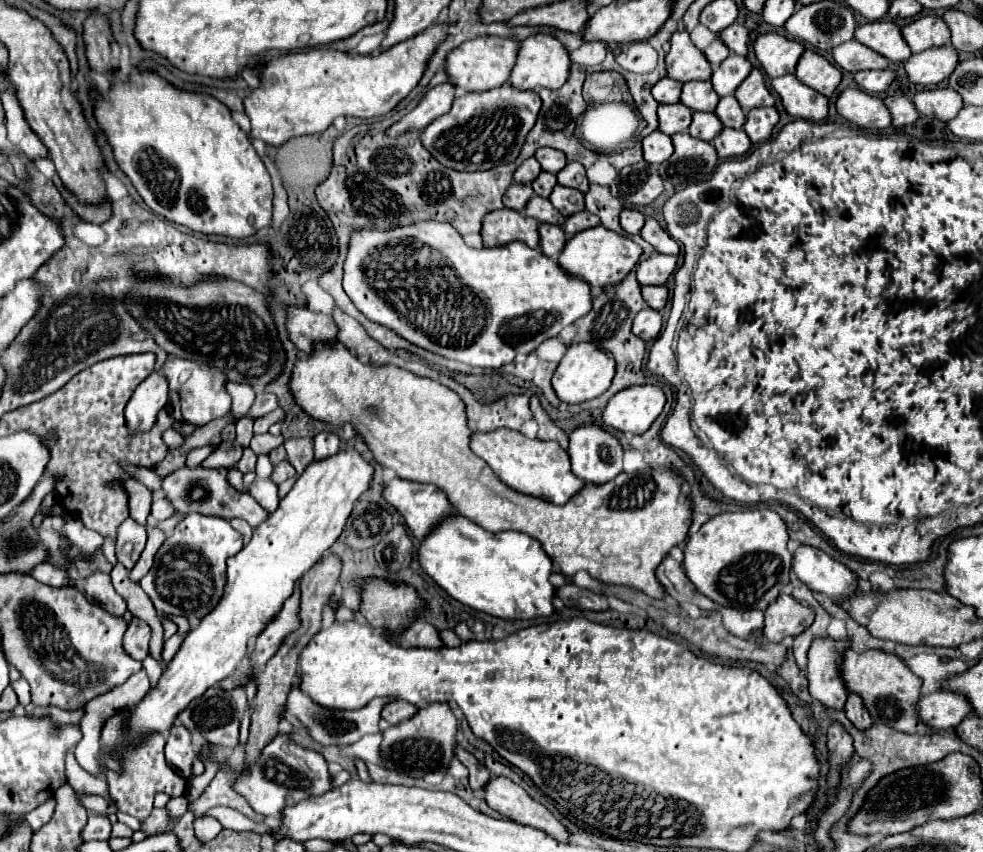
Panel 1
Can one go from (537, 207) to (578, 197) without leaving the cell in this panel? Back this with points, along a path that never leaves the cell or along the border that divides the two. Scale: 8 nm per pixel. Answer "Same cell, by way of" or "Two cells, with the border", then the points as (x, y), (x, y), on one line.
Two cells, with the border (549, 198), (550, 202), (554, 205), (554, 208), (556, 208), (556, 210), (560, 212), (560, 214), (564, 216), (565, 219)

